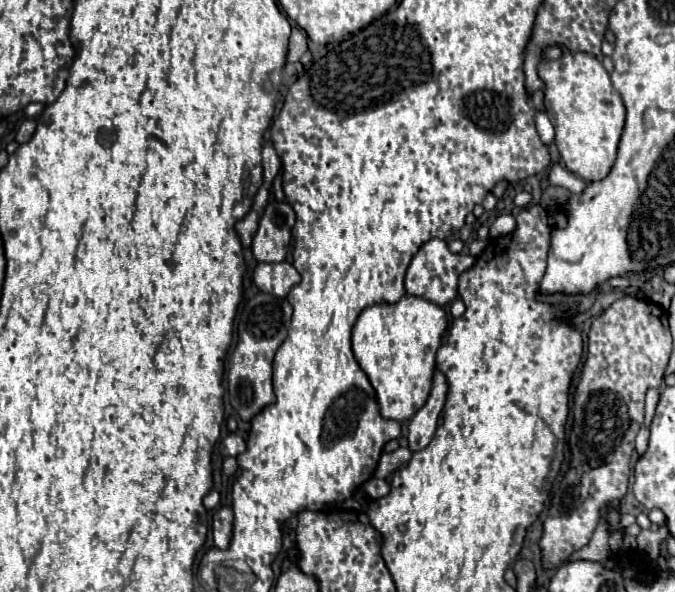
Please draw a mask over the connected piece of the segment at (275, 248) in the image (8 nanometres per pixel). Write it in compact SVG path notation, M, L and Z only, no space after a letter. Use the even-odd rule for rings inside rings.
M270 200L252 238L252 254L258 262L282 262L290 246L290 230L296 222L294 210L286 202Z

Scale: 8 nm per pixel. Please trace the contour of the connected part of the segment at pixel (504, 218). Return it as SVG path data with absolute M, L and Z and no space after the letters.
M500 215L490 227L490 238L495 239L500 236L508 235L514 231L515 227L516 220L513 215Z

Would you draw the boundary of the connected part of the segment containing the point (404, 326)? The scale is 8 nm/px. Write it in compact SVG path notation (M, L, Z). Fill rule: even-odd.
M408 294L396 304L374 304L362 310L352 328L352 350L376 390L384 418L410 420L424 406L432 388L434 356L446 326L448 318L442 306Z

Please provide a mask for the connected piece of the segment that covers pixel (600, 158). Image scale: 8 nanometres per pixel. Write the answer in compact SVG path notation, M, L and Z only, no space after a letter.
M560 46L560 50L560 58L548 60L546 54L542 54L538 64L538 76L544 82L544 112L556 128L554 144L570 172L584 182L602 180L616 160L618 142L626 122L624 104L596 56L570 52L564 46Z

